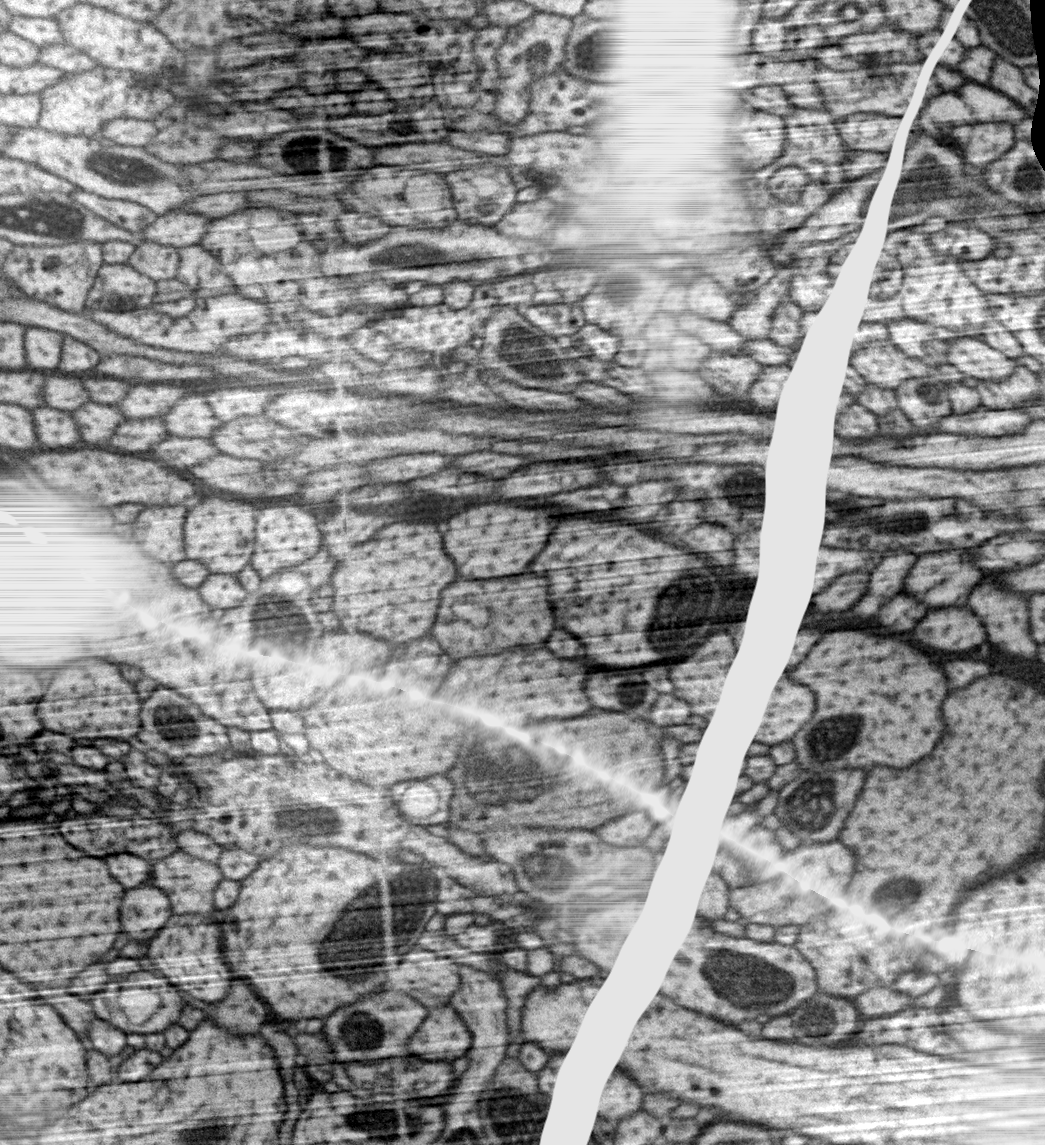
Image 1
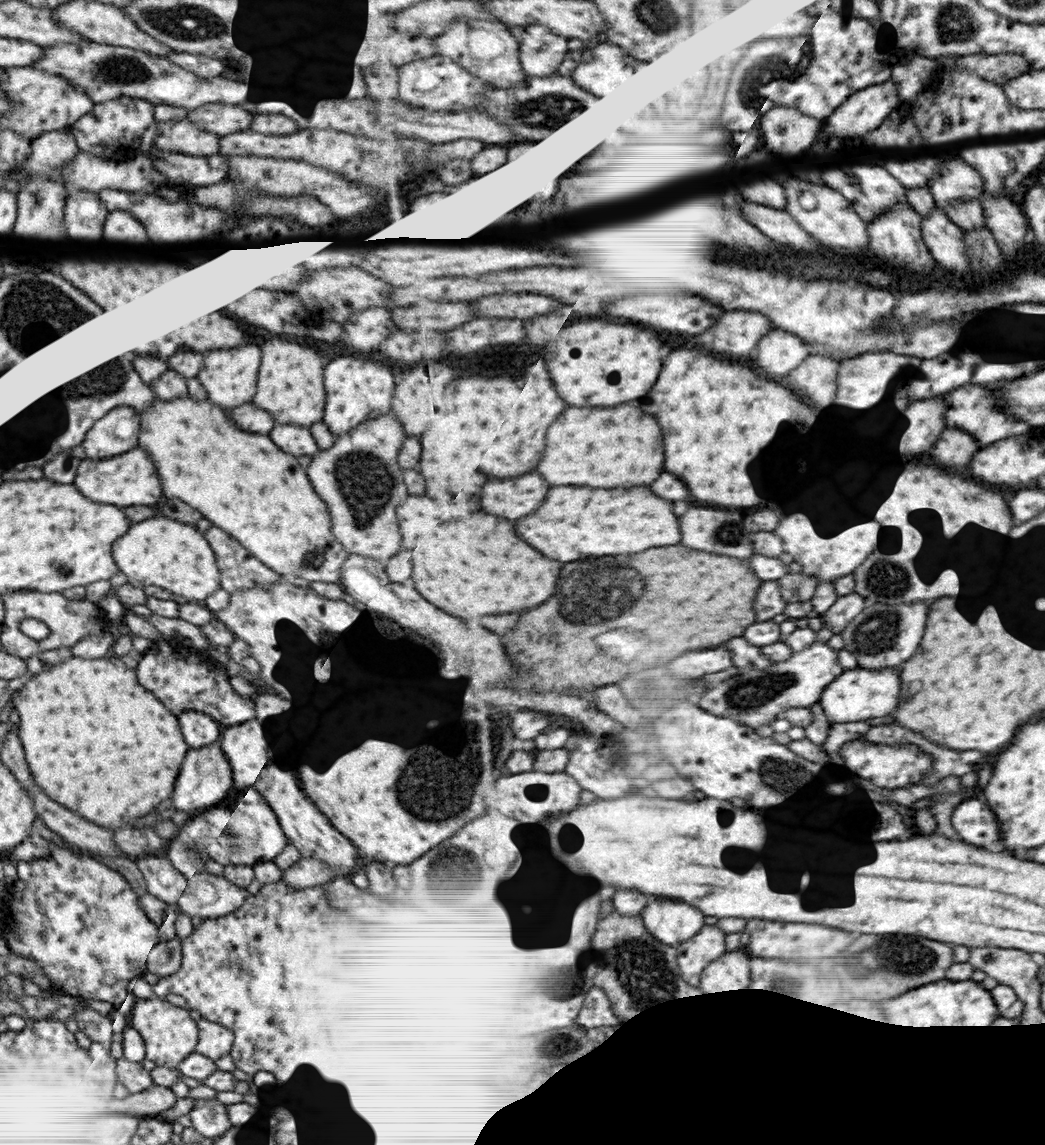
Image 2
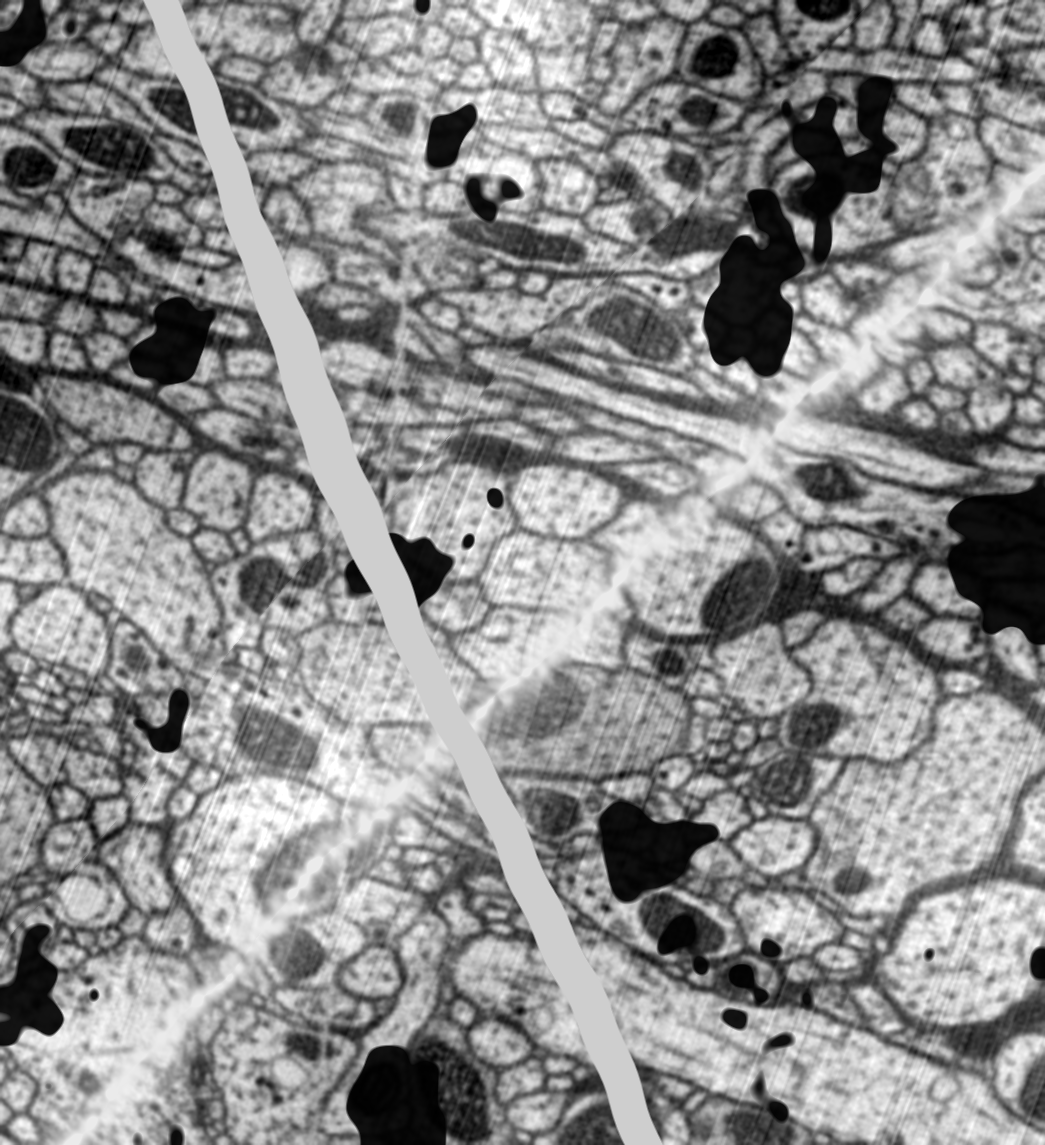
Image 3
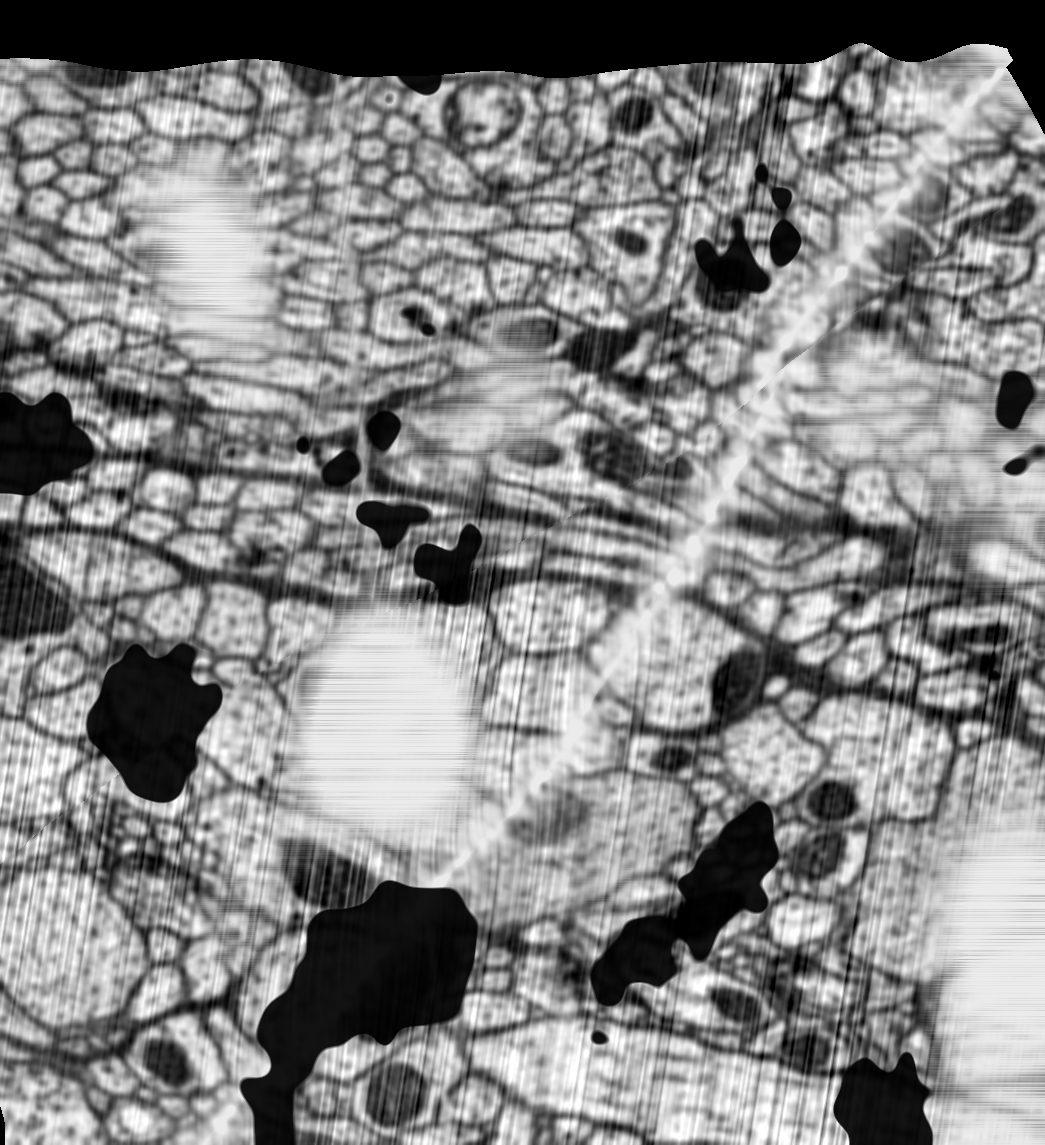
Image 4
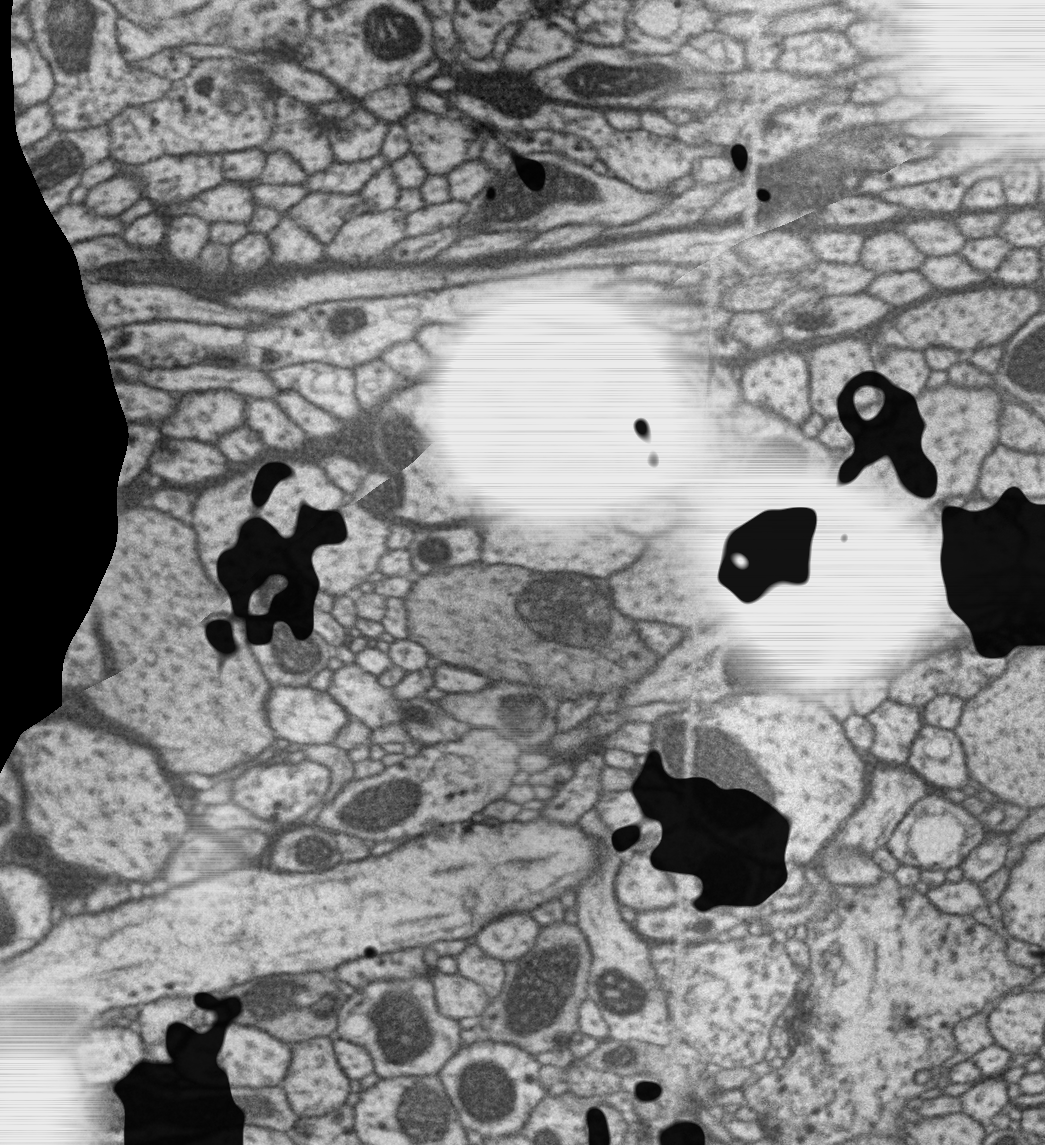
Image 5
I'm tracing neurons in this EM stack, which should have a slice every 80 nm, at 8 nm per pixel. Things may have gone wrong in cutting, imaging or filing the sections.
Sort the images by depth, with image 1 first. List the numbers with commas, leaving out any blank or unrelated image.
1, 3, 5, 2, 4

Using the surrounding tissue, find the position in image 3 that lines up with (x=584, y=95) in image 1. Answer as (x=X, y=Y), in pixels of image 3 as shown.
(x=684, y=102)

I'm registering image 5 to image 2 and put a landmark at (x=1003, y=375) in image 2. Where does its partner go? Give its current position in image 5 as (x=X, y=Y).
(x=195, y=385)

